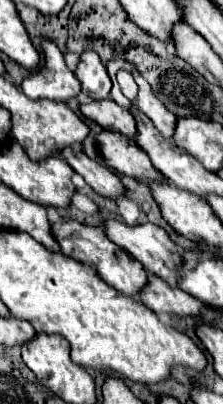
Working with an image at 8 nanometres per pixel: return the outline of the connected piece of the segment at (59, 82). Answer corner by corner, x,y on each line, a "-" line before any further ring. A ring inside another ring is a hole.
44,38
42,50
44,66
22,80
22,92
32,100
50,98
64,102
66,98
76,98
80,94
80,82
74,76
74,72
66,66
58,46
52,40

